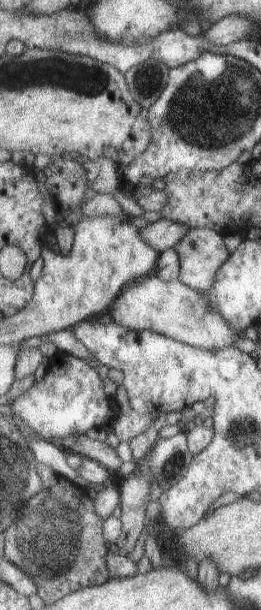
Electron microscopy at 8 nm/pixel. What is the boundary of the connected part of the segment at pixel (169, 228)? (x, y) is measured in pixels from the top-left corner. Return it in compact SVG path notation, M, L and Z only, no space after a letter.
M160 219L142 229L144 241L148 241L152 247L156 247L161 254L174 249L190 231L190 227L174 223L169 219Z

